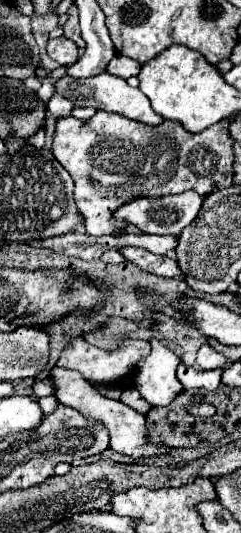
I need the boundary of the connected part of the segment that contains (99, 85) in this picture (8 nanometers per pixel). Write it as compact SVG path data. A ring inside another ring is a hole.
M102 72L98 76L92 76L92 78L70 78L70 76L64 76L64 78L58 78L54 82L54 88L60 96L68 98L74 106L92 106L96 110L108 110L108 112L118 112L118 114L124 114L132 120L140 120L140 122L146 122L146 124L160 124L164 118L160 118L148 98L140 92L140 88L132 88L128 86L128 82L124 78L116 78L108 72Z

